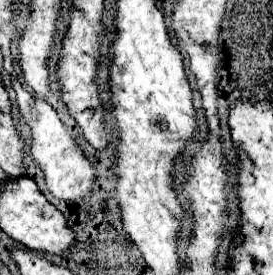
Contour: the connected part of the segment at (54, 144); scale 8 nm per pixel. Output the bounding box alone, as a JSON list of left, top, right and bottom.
[19,97,95,201]

